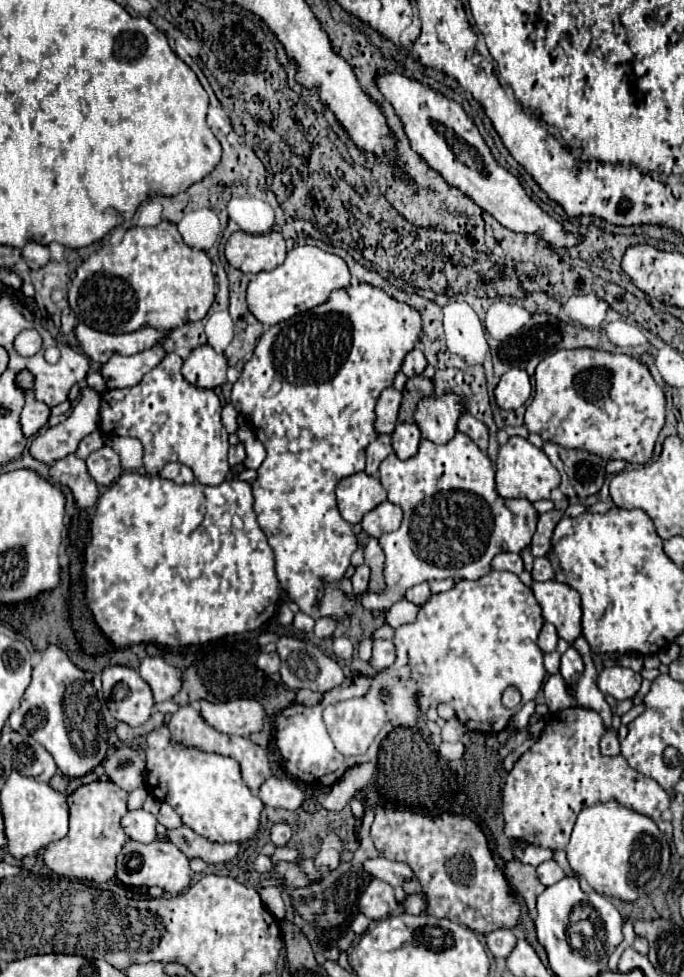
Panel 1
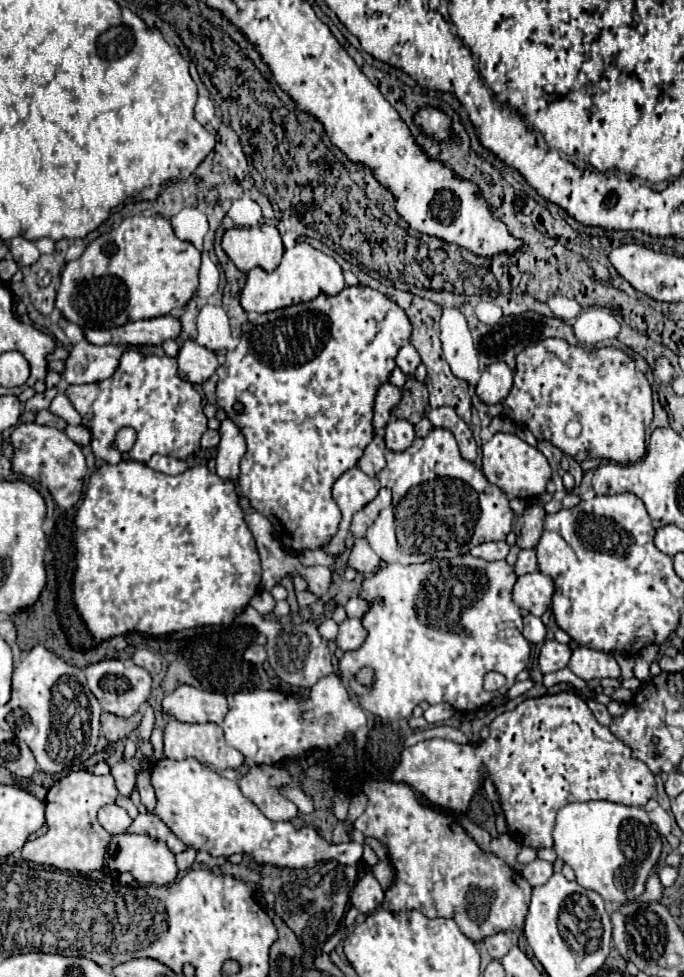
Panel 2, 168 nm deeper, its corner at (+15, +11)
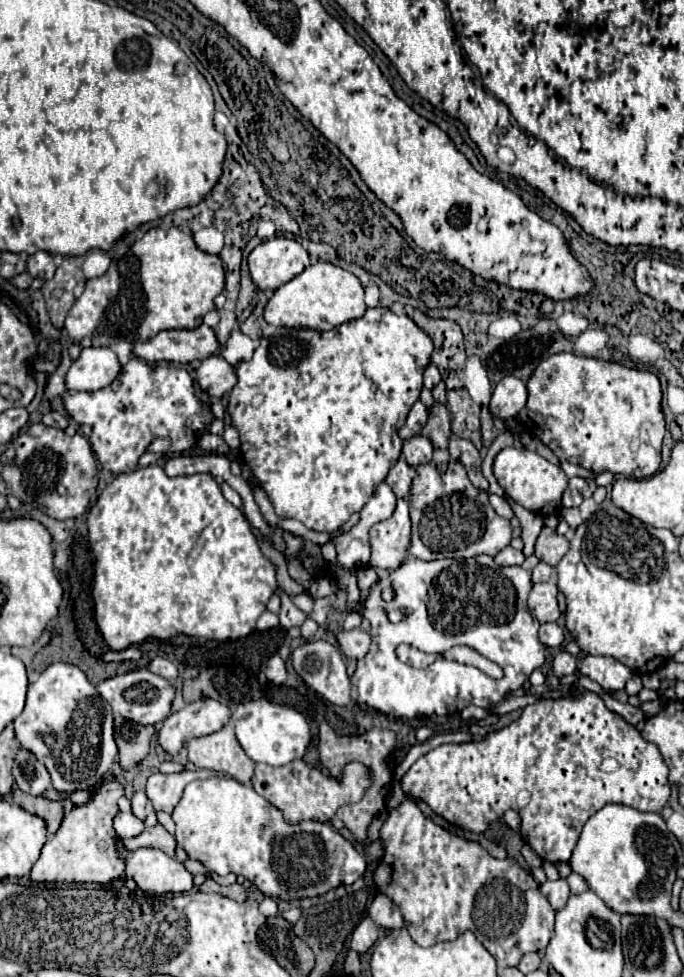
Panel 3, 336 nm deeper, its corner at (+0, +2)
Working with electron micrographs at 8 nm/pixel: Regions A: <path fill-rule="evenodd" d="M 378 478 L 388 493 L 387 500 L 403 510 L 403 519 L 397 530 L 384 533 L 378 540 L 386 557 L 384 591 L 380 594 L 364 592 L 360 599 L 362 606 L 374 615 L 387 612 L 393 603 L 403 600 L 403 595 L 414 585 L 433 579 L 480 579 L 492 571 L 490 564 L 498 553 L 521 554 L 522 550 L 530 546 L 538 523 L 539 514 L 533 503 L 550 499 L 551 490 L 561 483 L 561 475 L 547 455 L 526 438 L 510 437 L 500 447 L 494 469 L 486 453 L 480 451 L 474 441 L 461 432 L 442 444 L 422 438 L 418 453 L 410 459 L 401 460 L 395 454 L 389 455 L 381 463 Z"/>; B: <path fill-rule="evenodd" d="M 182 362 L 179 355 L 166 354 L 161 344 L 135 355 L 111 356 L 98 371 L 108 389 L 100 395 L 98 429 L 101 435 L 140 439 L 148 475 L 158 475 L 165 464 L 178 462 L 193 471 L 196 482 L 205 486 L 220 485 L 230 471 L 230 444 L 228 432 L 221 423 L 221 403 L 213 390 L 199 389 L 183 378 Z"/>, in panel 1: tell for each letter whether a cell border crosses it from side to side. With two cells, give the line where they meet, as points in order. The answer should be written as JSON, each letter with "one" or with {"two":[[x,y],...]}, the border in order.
{"A":{"two":[[495,469],[495,489],[501,496],[504,498],[523,497],[532,504]]},"B":{"two":[[165,353],[160,361],[135,384],[122,388],[108,389]]}}

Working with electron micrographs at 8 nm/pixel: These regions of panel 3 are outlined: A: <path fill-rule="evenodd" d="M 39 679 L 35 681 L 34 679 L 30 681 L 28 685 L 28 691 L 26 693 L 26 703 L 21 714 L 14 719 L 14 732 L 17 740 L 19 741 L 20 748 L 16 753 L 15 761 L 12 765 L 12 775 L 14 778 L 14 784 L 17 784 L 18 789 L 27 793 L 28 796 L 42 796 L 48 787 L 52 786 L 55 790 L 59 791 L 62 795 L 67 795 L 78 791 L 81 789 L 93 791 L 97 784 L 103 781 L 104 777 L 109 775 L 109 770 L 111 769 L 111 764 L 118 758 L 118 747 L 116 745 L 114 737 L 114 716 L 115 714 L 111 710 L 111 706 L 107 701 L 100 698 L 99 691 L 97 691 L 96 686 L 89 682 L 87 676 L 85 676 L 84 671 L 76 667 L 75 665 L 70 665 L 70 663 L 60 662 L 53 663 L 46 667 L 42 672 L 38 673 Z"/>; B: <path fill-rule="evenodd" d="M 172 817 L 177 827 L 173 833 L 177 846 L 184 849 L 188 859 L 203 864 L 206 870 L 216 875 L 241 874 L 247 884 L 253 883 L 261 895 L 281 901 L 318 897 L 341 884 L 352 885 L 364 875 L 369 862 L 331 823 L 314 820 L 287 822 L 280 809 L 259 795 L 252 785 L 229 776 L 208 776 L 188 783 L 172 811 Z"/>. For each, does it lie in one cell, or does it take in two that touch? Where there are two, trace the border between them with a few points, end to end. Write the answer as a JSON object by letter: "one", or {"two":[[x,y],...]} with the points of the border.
{"A":{"two":[[20,748],[26,748],[44,766],[52,785]]},"B":"one"}

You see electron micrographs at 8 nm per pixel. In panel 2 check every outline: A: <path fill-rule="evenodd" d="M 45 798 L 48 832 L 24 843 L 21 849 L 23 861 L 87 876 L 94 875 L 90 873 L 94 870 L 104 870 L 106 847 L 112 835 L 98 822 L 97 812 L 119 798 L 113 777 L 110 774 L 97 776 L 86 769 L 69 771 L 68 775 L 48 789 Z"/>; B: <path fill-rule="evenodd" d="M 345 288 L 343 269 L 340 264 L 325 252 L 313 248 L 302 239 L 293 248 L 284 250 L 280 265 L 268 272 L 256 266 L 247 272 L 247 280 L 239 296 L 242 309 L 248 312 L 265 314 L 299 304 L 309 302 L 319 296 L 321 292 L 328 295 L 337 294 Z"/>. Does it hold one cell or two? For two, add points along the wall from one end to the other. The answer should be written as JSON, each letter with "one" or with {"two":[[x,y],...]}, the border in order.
{"A":"one","B":"one"}

